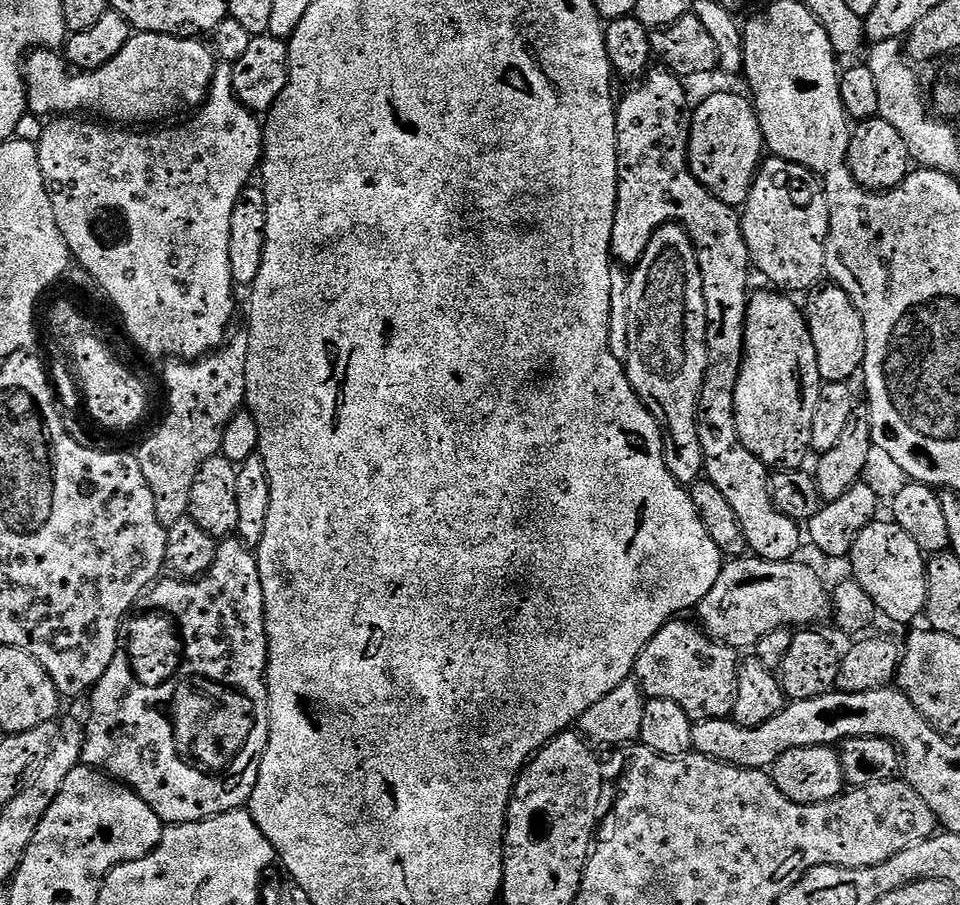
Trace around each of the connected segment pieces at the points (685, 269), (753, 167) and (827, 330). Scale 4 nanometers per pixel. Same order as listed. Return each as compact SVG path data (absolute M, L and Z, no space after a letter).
M667 223L659 228L652 243L631 269L632 281L628 284L628 320L632 325L628 328L628 380L637 392L644 374L654 374L662 382L672 382L682 376L688 362L688 290L690 284L703 284L700 273L700 260L695 245L692 244L687 230L679 223Z
M716 92L706 97L690 116L692 137L689 138L688 165L692 174L698 183L706 182L709 192L734 209L748 203L752 181L762 163L760 151L763 153L766 148L761 117L753 101L745 96Z
M831 282L821 283L808 298L806 319L814 342L821 381L840 384L850 379L855 372L859 373L865 365L864 317L857 301L846 290Z

